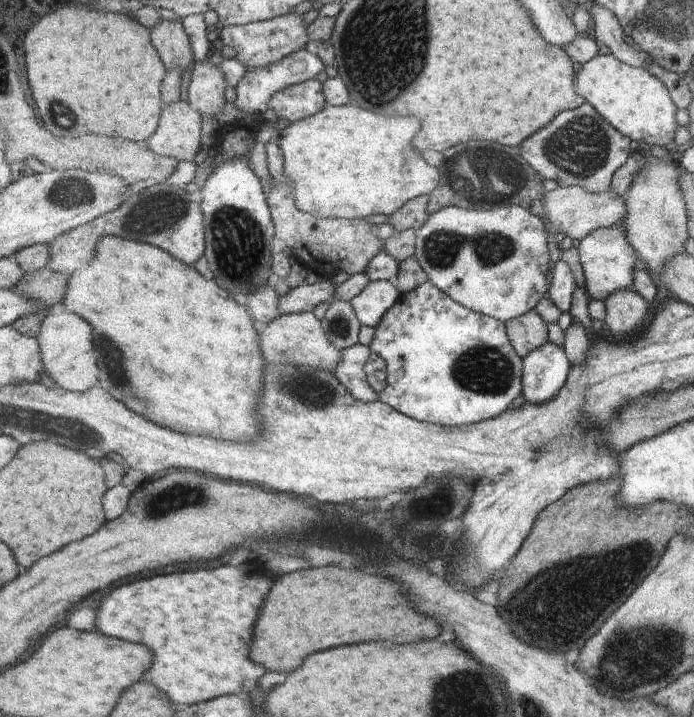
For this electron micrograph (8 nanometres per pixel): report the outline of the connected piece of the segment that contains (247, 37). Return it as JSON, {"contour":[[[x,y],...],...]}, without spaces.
{"contour":[[[293,11],[287,16],[274,18],[265,22],[247,24],[247,26],[226,26],[220,33],[217,45],[232,46],[236,52],[236,59],[248,70],[255,70],[261,66],[269,66],[281,62],[291,53],[307,48],[309,32],[305,28],[303,14]]]}

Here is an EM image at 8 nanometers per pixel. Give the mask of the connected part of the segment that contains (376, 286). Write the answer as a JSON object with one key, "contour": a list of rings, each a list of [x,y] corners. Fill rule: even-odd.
{"contour":[[[371,281],[371,284],[350,303],[362,326],[376,328],[388,310],[400,301],[402,295],[393,282]]]}

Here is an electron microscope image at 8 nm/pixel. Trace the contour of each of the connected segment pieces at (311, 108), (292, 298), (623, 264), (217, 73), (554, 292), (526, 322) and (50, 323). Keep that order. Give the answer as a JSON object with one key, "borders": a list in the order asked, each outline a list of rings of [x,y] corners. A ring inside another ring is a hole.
{"borders":[[[[311,79],[295,86],[287,86],[277,92],[269,107],[280,118],[285,118],[289,124],[319,114],[328,102],[325,98],[323,83]]],[[[328,279],[321,284],[308,285],[306,282],[279,296],[281,314],[313,312],[323,302],[332,303],[337,292],[337,284]]],[[[619,226],[595,230],[585,237],[579,245],[579,261],[585,277],[585,289],[589,298],[604,301],[604,298],[617,290],[633,289],[635,270],[642,264],[641,256],[629,242],[626,231]]],[[[208,58],[195,60],[190,74],[188,102],[203,116],[217,118],[227,106],[225,90],[228,89],[228,83],[220,66],[213,65]]],[[[561,259],[558,260],[550,284],[551,302],[555,302],[561,312],[567,313],[571,310],[571,300],[573,300],[575,290],[577,290],[577,280],[573,276],[573,270],[569,268],[569,264],[565,264]]],[[[533,310],[506,323],[509,340],[521,358],[525,358],[533,350],[549,342],[547,323],[537,311]]],[[[67,311],[47,315],[38,339],[45,372],[51,376],[57,386],[75,392],[83,392],[100,386],[99,363],[93,342],[93,326],[85,318]]]]}

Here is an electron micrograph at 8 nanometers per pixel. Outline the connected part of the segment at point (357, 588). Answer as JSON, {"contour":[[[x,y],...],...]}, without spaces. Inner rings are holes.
{"contour":[[[337,566],[309,568],[275,582],[253,632],[251,658],[271,672],[293,672],[313,652],[343,644],[385,640],[413,644],[437,638],[439,632],[441,626],[419,614],[395,580],[359,574],[359,570],[341,570]]]}

